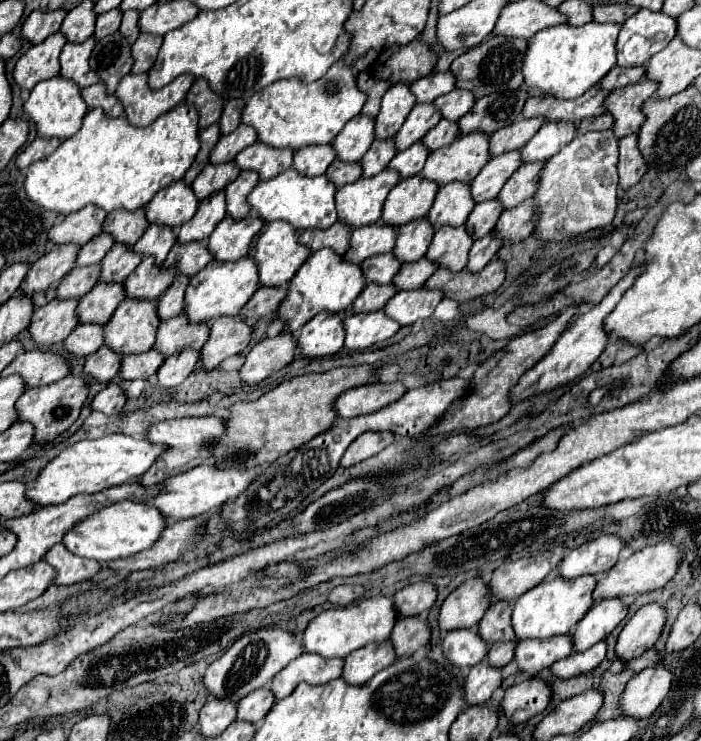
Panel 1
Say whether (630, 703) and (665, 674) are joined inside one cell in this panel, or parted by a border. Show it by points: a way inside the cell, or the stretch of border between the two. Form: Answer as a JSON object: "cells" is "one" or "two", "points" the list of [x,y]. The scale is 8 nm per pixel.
{"cells":"one","points":[[646,694]]}

